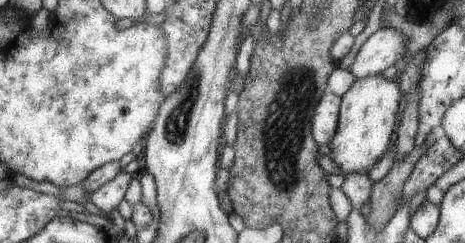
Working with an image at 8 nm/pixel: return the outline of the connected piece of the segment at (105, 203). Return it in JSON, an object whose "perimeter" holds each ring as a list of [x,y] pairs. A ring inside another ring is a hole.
{"perimeter":[[[121,170],[112,177],[112,180],[95,188],[94,192],[90,192],[90,194],[86,195],[84,193],[84,196],[101,212],[109,214],[125,199],[128,185],[134,177],[135,175],[125,173]]]}

